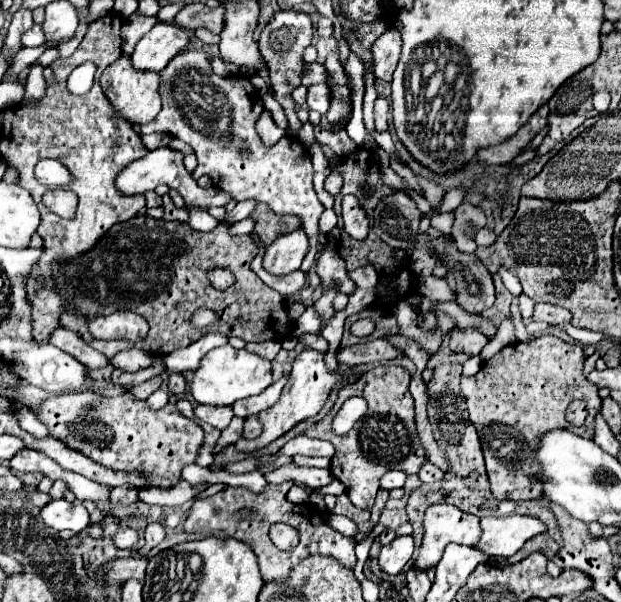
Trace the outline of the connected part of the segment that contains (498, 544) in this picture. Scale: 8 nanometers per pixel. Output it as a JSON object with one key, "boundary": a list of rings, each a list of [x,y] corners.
{"boundary":[[[509,515],[509,517],[483,517],[483,535],[477,547],[491,557],[509,557],[517,553],[523,543],[539,533],[547,531],[547,525],[531,515]]]}

